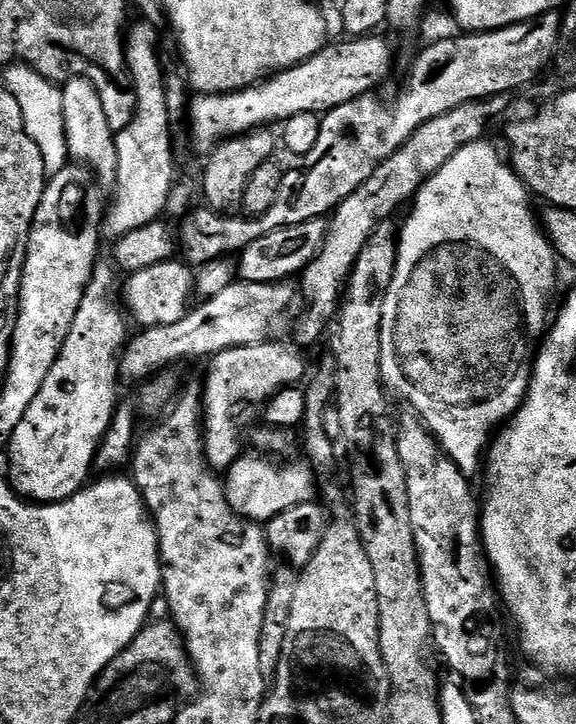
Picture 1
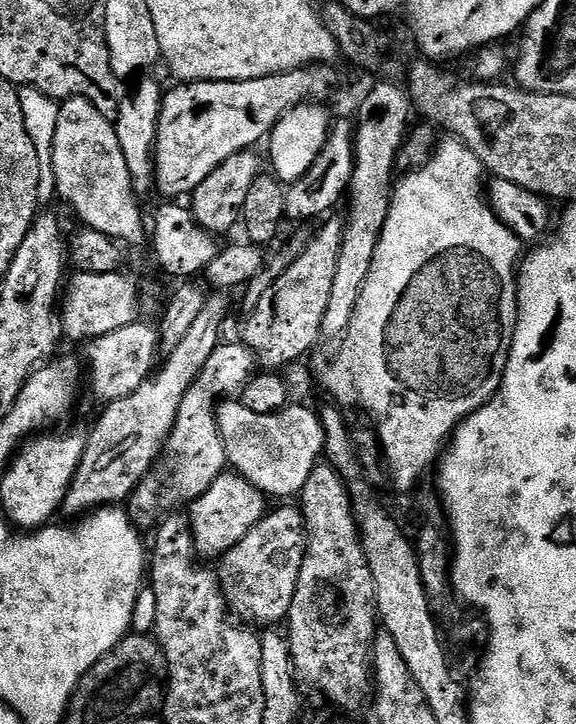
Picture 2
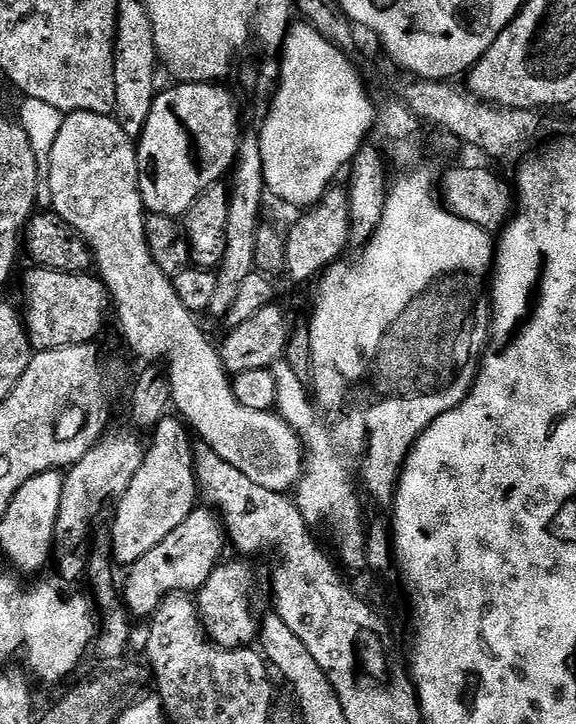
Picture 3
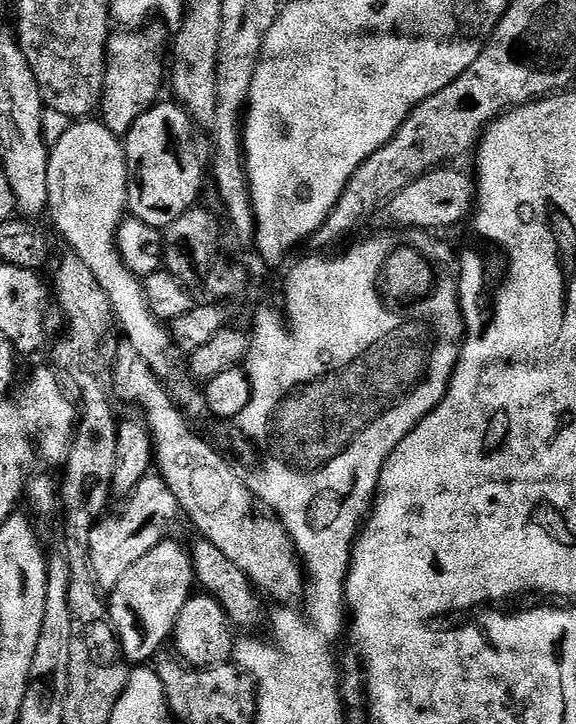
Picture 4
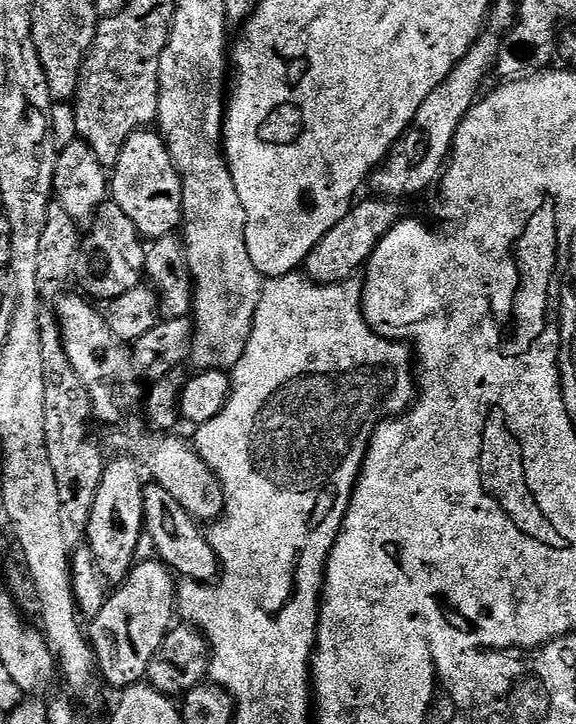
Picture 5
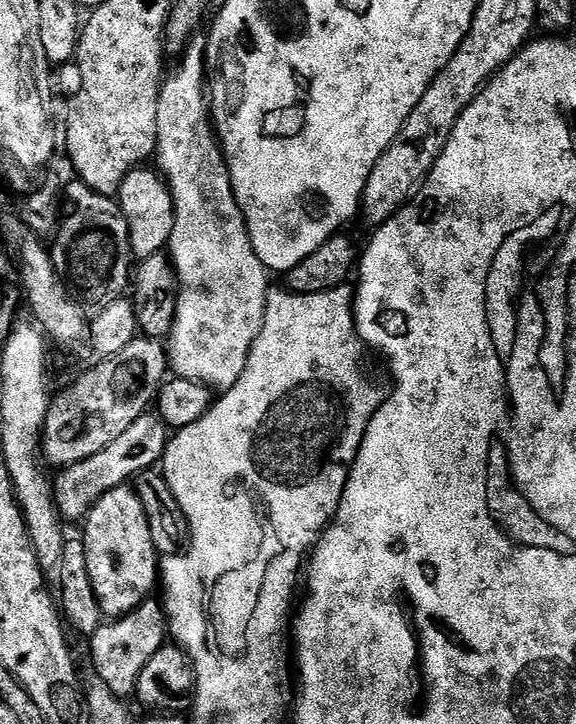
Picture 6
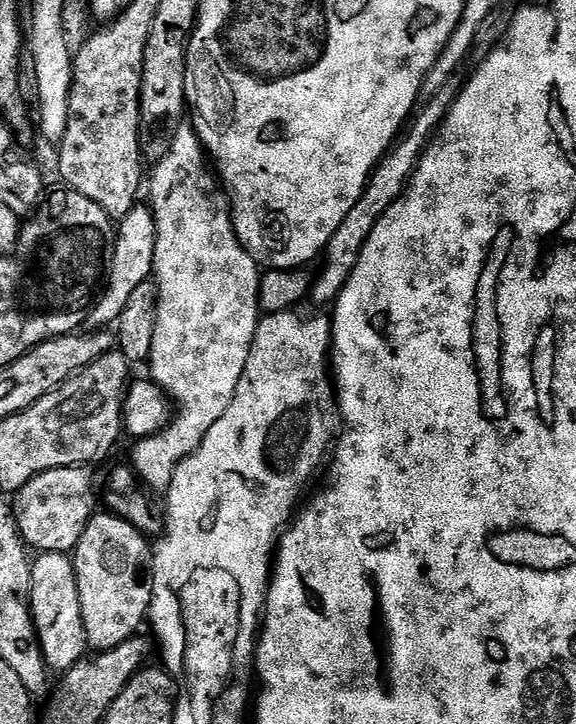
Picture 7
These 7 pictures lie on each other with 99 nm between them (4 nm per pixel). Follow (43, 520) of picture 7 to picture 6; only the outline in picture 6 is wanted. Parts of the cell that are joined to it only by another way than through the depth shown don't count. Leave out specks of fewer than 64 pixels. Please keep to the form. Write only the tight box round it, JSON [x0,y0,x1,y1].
[54,414,170,522]

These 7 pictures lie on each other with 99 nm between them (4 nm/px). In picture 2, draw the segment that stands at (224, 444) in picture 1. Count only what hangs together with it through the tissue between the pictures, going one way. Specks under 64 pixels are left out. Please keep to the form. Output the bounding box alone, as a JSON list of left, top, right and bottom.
[126,342,254,529]

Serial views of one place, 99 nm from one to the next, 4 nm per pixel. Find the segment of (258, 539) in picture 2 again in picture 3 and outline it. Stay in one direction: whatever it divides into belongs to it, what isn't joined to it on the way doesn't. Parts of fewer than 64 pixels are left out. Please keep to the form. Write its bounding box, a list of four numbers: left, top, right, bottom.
[198,562,258,648]

